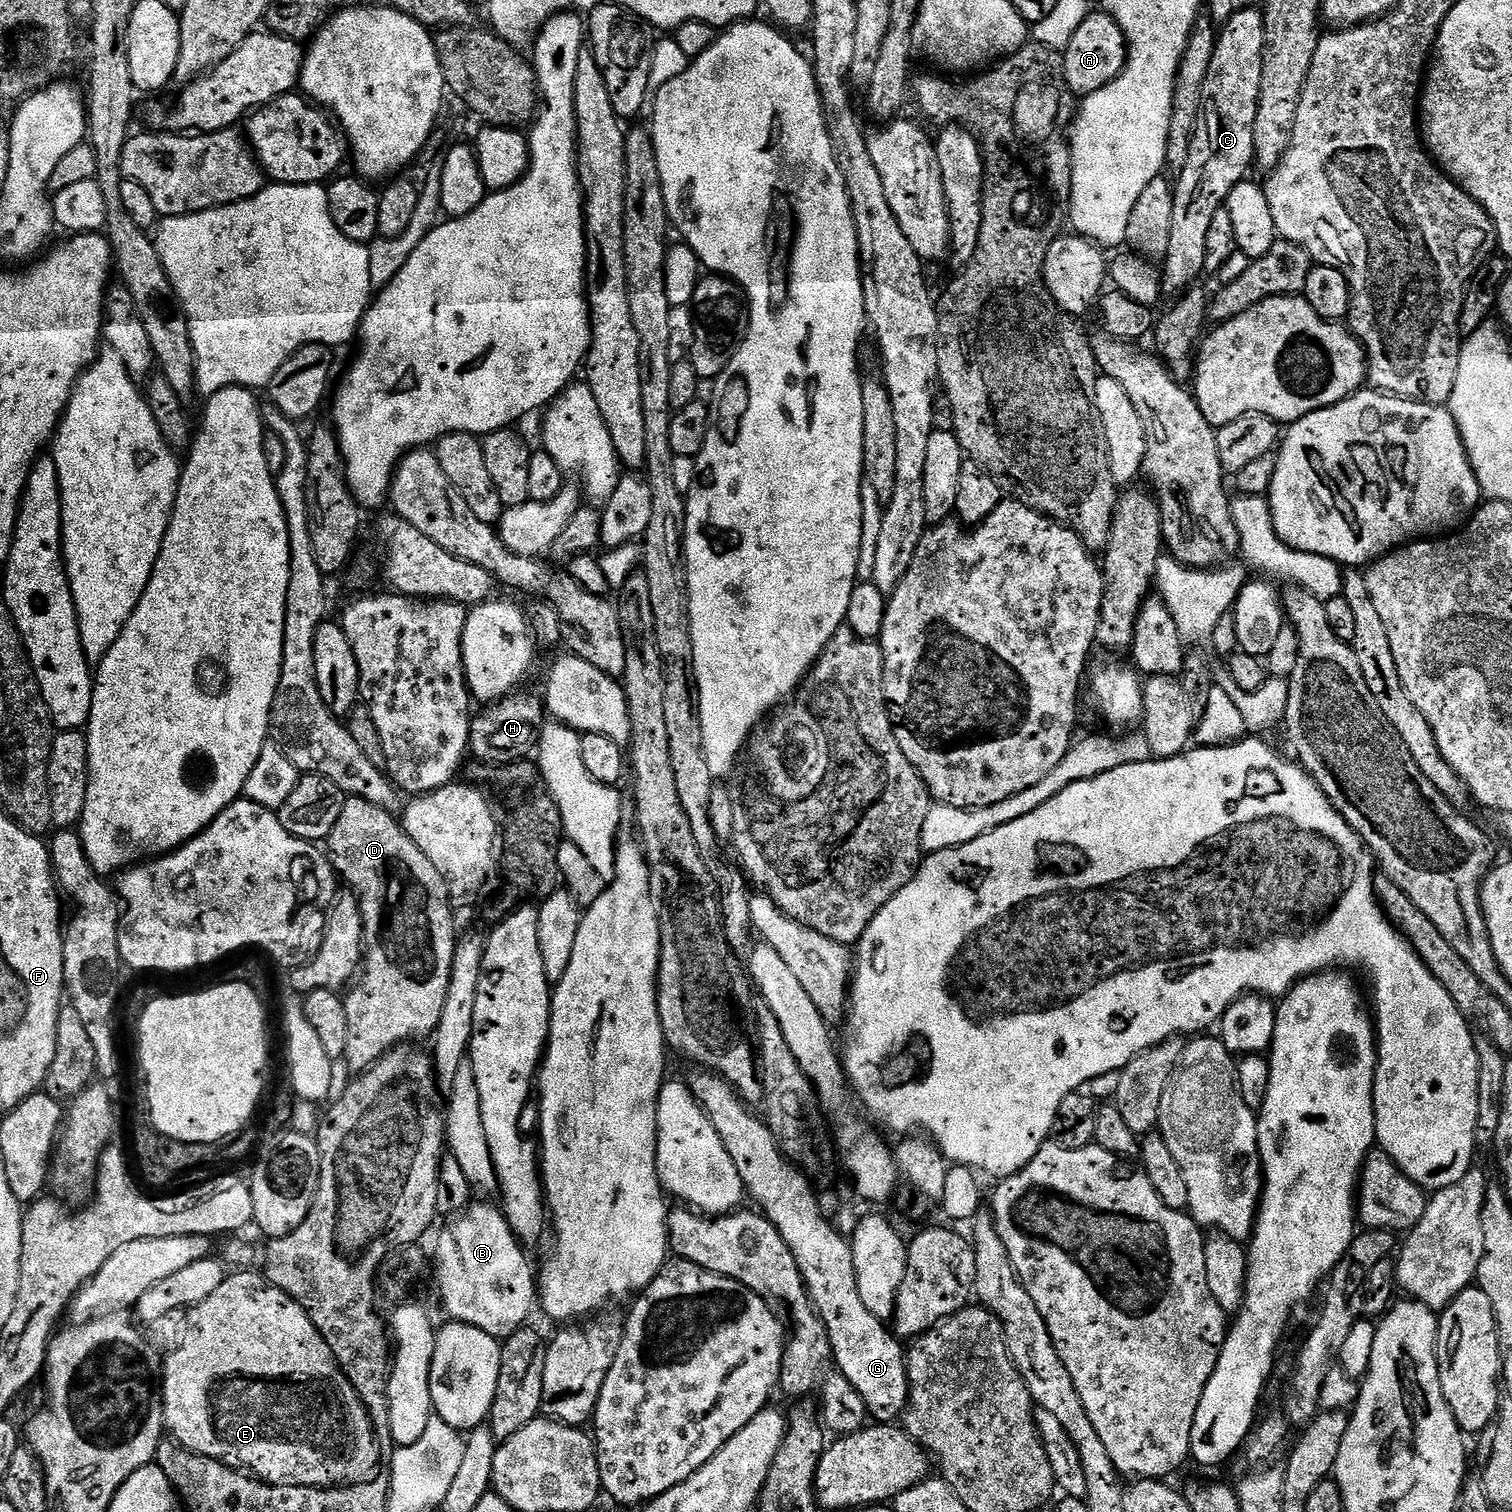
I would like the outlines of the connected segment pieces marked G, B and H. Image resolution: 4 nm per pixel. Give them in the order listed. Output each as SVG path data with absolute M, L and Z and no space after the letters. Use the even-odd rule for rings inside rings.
M707 1070L692 1071L696 1072L686 1077L692 1097L700 1103L714 1130L718 1130L718 1138L722 1138L722 1146L726 1146L726 1154L730 1154L734 1166L738 1166L738 1174L742 1178L747 1195L757 1204L753 1205L779 1230L786 1246L790 1246L798 1262L798 1270L802 1274L804 1285L808 1287L808 1297L812 1299L812 1307L816 1309L816 1315L820 1317L824 1329L828 1331L832 1360L839 1375L848 1380L852 1389L864 1399L864 1405L868 1407L869 1417L873 1421L895 1421L895 1416L897 1419L908 1403L906 1348L889 1329L889 1333L884 1329L887 1327L883 1321L870 1314L866 1306L862 1306L862 1294L858 1294L858 1278L854 1270L851 1243L840 1235L835 1223L822 1213L818 1194L812 1190L811 1184L804 1177L807 1175L784 1155L774 1134L763 1119L757 1113L756 1116L752 1113L755 1111L740 1099L740 1095L721 1076Z
M473 1202L451 1221L452 1244L440 1244L436 1248L436 1284L440 1287L440 1300L448 1311L449 1321L469 1324L497 1338L507 1338L529 1323L532 1304L534 1308L538 1300L538 1280L508 1219L493 1204Z
M517 690L503 700L489 703L472 716L468 746L473 761L489 766L507 766L533 755L546 723L546 706L539 695ZM496 764L496 765L495 765Z

